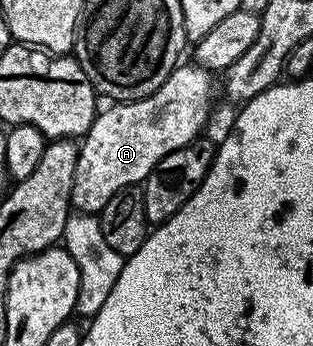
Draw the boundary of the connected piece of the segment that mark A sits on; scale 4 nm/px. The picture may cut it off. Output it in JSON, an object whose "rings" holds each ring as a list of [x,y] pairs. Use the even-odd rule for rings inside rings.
{"rings":[[[180,63],[149,97],[101,108],[79,142],[80,154],[72,188],[73,210],[98,215],[128,185],[140,185],[170,151],[178,151],[201,136],[212,109],[212,77],[195,63]]]}

